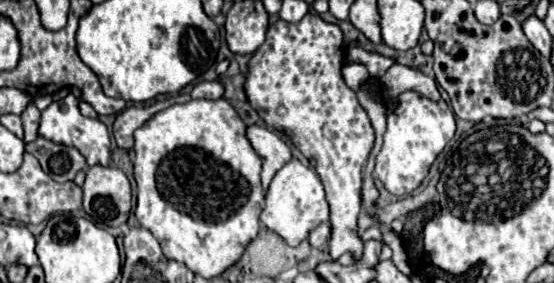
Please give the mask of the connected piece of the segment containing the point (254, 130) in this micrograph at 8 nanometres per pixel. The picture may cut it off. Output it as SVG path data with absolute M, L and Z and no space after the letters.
M248 125L246 137L254 151L262 157L262 189L266 191L276 171L292 159L290 147L274 131L258 125Z

